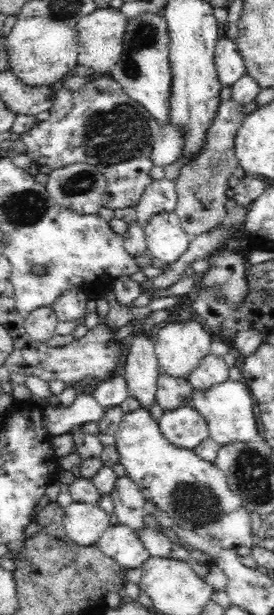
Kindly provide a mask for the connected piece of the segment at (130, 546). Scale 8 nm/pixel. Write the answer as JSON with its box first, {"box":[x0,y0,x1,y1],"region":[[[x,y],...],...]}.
{"box":[96,524,150,570],"region":[[[118,524],[107,528],[96,545],[125,570],[141,567],[150,557],[139,535],[128,527]]]}

